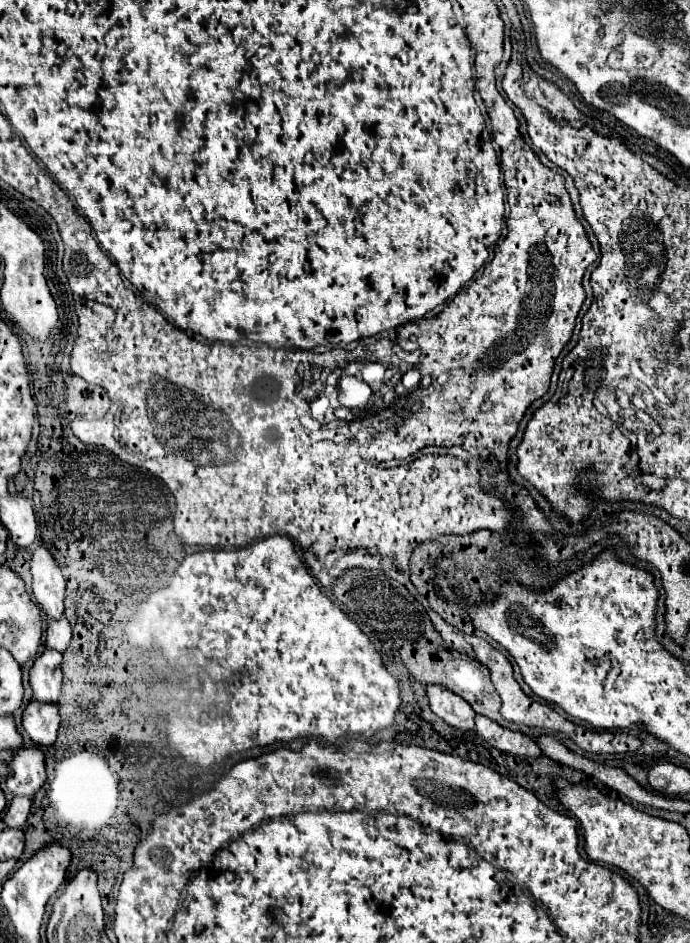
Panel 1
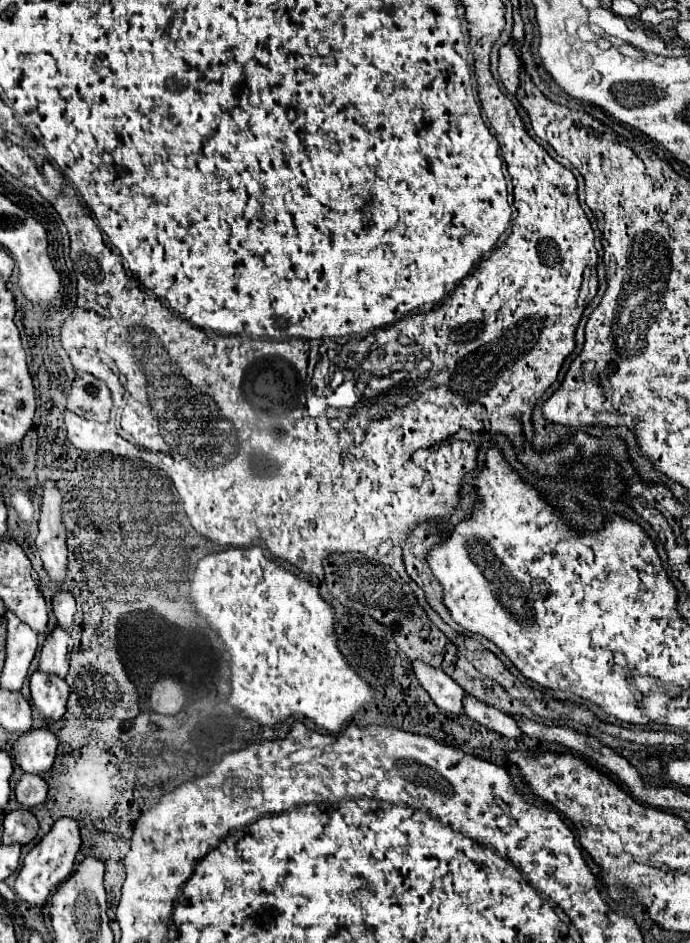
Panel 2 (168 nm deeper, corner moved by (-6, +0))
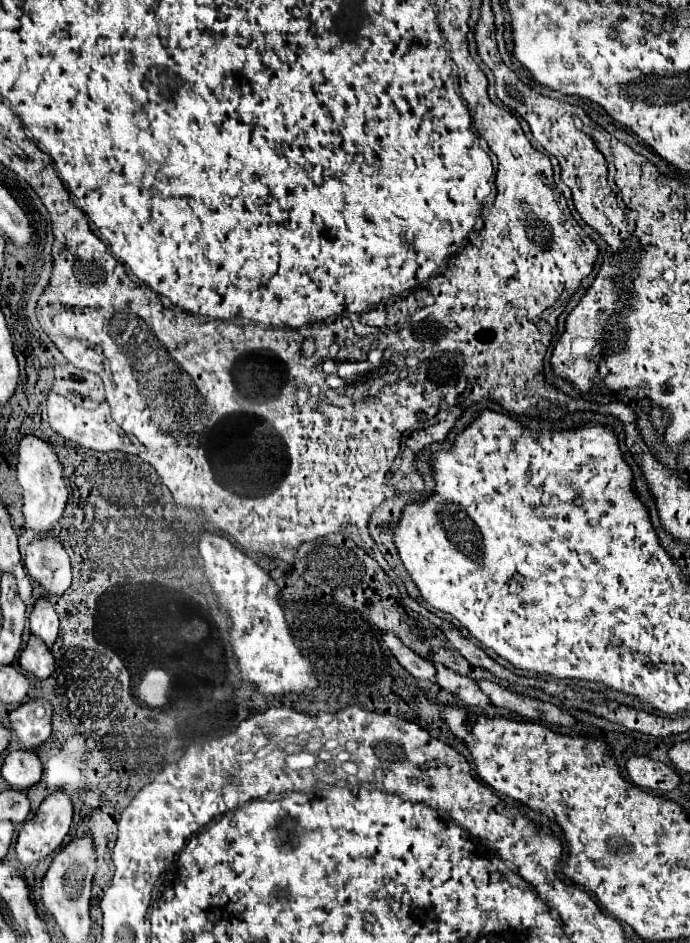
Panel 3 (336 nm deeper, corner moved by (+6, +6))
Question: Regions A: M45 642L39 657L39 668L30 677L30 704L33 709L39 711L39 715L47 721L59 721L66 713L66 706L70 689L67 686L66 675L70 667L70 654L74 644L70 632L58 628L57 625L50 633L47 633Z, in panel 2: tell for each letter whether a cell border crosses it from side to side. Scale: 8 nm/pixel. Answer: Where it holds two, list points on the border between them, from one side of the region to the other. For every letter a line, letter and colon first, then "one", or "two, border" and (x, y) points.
A: two, border (37, 670), (55, 674), (63, 679)

